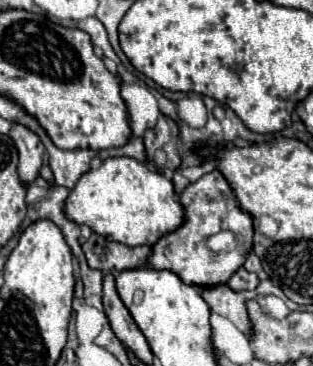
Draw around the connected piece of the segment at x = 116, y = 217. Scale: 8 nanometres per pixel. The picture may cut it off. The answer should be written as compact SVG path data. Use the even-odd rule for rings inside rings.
M107 158L99 168L85 172L67 198L67 216L71 216L71 220L75 220L77 224L87 224L93 232L105 236L107 240L115 240L131 248L143 244L153 246L161 236L175 232L185 222L183 204L175 194L173 182L157 170L149 170L135 158Z

